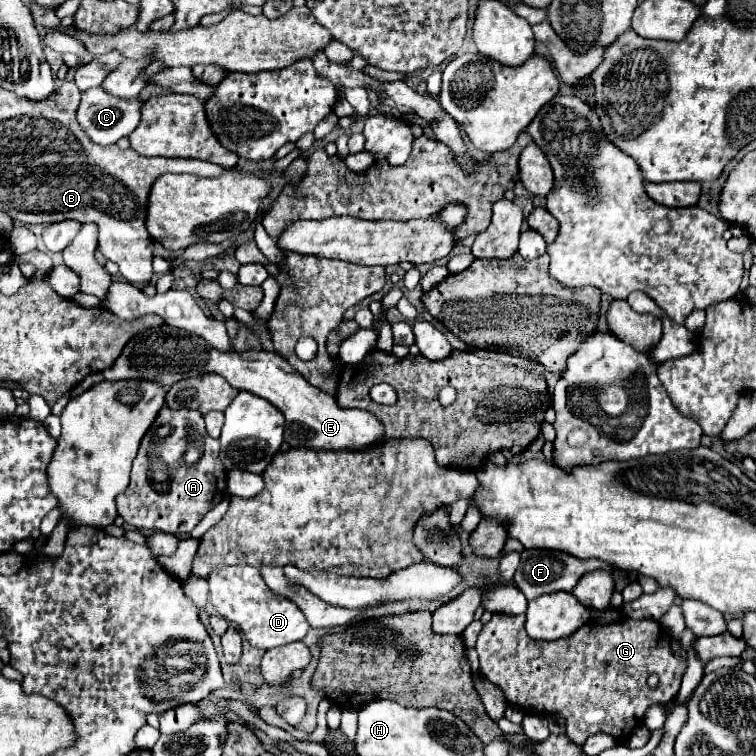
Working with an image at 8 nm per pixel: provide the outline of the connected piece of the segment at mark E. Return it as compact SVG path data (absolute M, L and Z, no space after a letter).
M156 327L146 329L134 335L120 357L112 367L104 369L104 379L132 379L132 377L148 377L150 381L160 381L164 387L172 387L176 381L184 377L196 377L206 373L222 375L232 387L248 389L258 397L264 397L276 405L286 417L284 441L290 447L306 447L306 449L368 449L370 445L382 443L386 439L384 425L376 421L374 413L366 409L342 409L336 405L336 399L326 391L310 385L290 363L278 355L268 351L244 351L244 353L216 353L204 339L184 333L172 327Z

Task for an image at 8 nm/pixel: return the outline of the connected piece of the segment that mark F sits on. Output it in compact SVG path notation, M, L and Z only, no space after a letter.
M524 549L520 567L514 573L514 583L528 599L536 599L552 591L572 591L584 573L590 573L596 569L612 571L612 567L600 559L578 559L574 555L552 551L552 549Z

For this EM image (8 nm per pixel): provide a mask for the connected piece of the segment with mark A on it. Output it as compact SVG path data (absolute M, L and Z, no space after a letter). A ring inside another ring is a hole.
M164 407L156 425L142 437L136 459L132 461L130 485L116 497L118 515L124 523L146 529L164 531L172 535L188 535L200 519L216 507L226 495L226 469L218 457L220 443L206 433L206 457L198 457L194 465L186 465L184 453L192 437L204 437L204 415L190 409ZM154 475L166 475L164 481L156 481Z

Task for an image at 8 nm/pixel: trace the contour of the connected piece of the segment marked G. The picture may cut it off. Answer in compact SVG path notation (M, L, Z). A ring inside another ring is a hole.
M492 615L492 619L482 627L476 643L476 651L480 655L480 673L498 689L502 689L510 705L518 705L528 713L560 713L566 721L566 735L576 741L576 745L584 745L584 741L598 731L606 731L616 739L628 737L632 729L644 721L648 707L666 705L680 689L686 661L680 661L672 653L670 637L658 621L626 619L612 625L596 625L590 621L576 633L556 641L538 641L528 637L524 621L526 615ZM650 675L658 675L660 681L656 687L648 685Z

